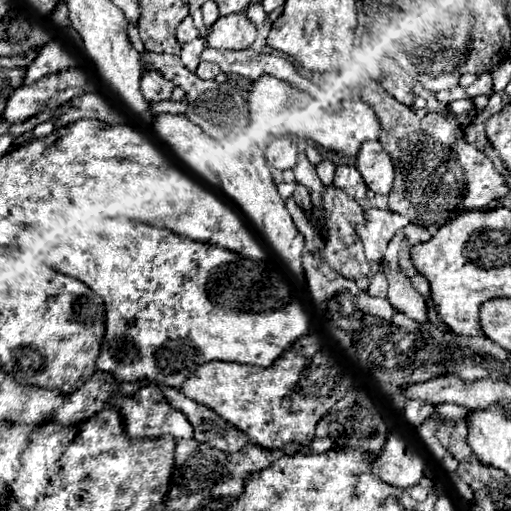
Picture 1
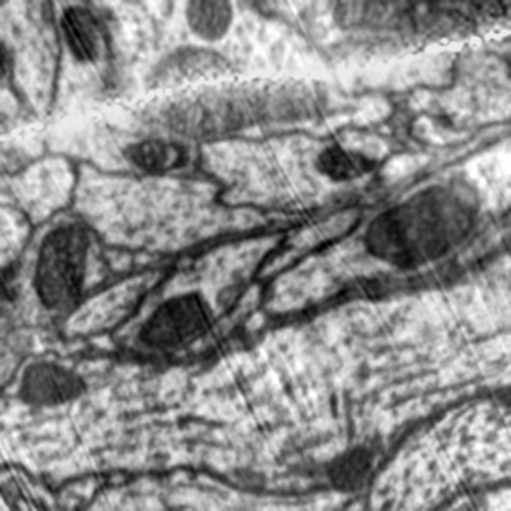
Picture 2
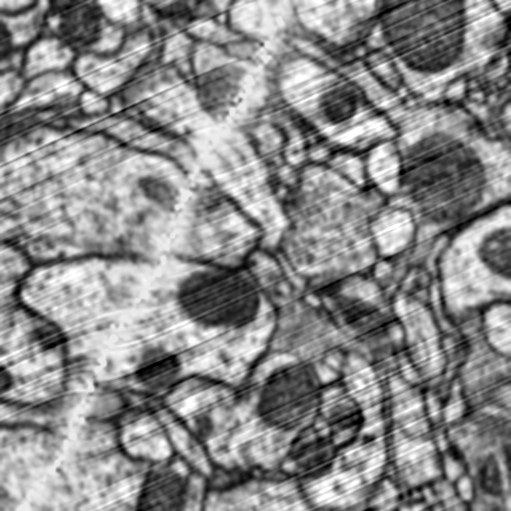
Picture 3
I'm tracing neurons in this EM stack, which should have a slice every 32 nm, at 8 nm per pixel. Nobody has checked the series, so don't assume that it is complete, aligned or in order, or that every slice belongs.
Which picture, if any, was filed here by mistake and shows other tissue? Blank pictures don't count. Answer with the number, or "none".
2

